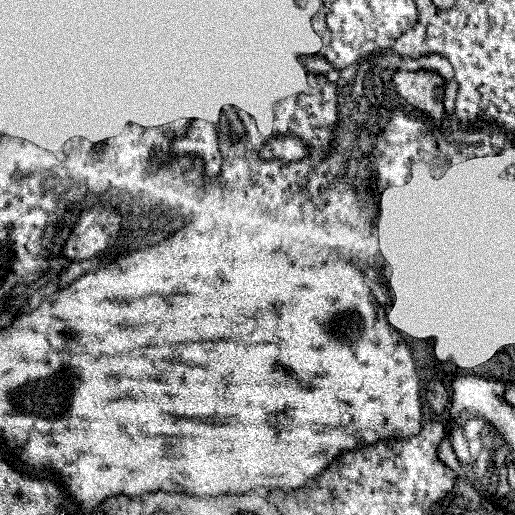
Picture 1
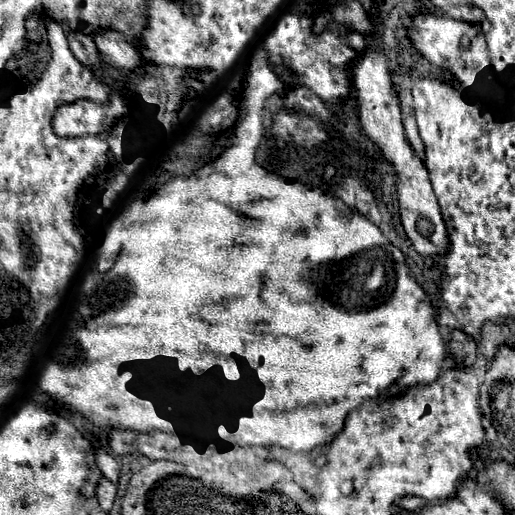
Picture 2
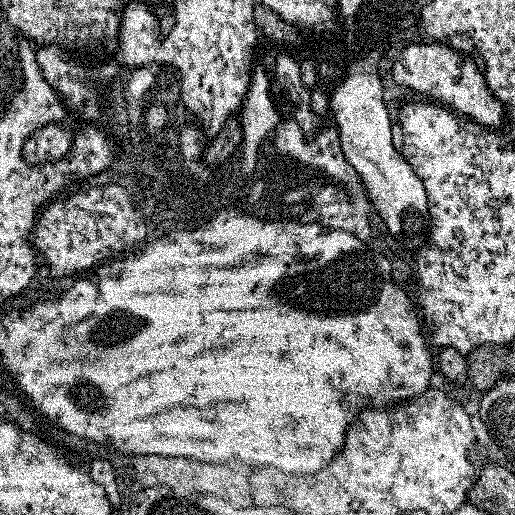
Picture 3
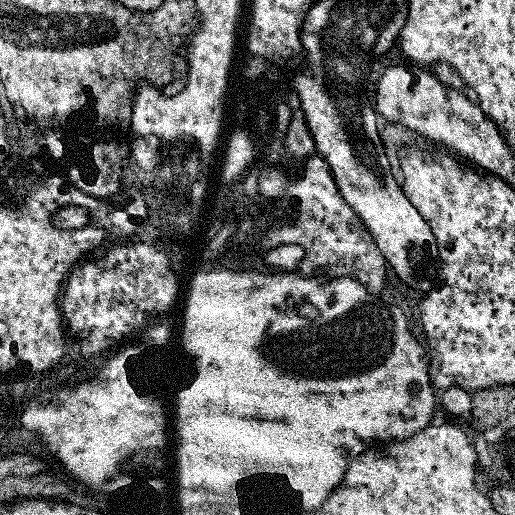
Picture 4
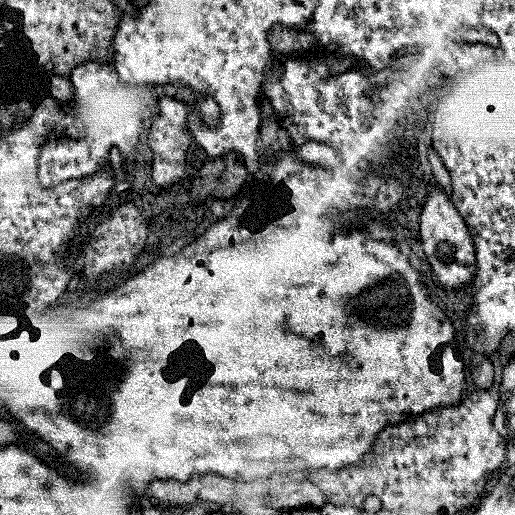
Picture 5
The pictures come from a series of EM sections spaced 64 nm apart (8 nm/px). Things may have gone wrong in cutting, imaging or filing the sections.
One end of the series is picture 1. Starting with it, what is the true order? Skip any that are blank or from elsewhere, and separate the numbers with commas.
1, 5, 2, 3, 4

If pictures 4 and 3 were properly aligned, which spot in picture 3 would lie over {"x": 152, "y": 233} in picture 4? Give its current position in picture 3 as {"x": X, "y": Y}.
{"x": 132, "y": 171}

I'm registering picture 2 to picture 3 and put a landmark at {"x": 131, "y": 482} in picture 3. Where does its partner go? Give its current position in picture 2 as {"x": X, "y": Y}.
{"x": 129, "y": 448}

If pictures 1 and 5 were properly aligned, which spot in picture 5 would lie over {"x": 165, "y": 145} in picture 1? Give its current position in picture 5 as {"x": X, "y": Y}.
{"x": 204, "y": 149}

